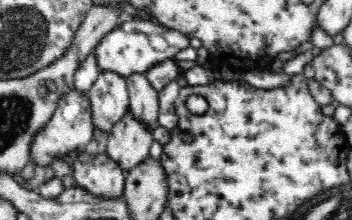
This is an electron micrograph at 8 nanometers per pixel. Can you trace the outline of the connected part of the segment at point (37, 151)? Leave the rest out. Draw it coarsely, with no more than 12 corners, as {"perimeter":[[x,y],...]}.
{"perimeter":[[75,88],[59,100],[36,132],[30,160],[51,165],[92,140],[87,93]]}

